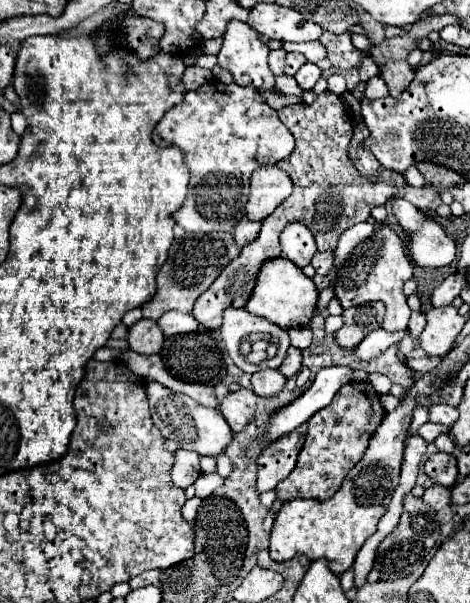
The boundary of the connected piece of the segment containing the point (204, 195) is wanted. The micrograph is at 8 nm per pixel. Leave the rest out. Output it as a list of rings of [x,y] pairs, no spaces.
[[[218,80],[186,92],[182,102],[158,122],[152,140],[158,146],[178,146],[190,168],[186,200],[174,214],[176,224],[188,232],[232,232],[246,216],[252,172],[264,164],[276,164],[294,150],[294,136],[254,86],[242,88]]]

